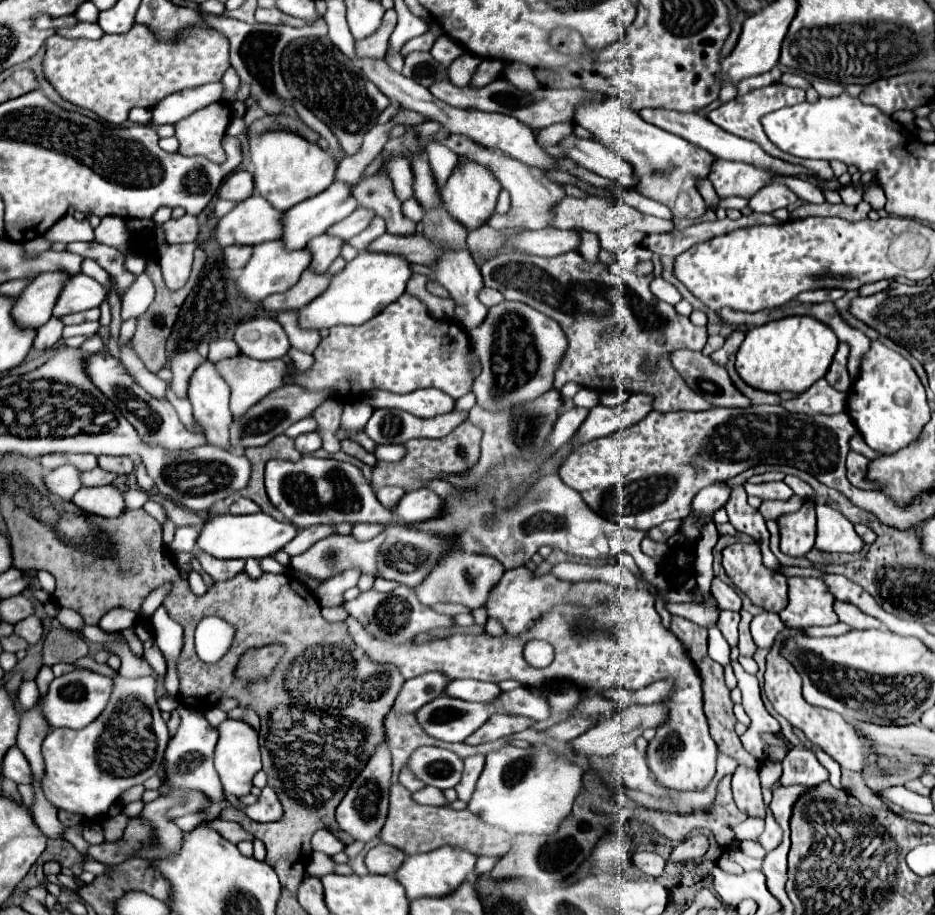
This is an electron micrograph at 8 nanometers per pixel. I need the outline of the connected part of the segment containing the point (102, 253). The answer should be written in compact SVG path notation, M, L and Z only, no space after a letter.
M92 241L92 243L68 243L66 251L78 253L82 257L96 259L102 269L106 269L110 275L116 277L120 293L124 293L124 289L136 279L132 273L124 271L124 267L122 267L122 263L124 263L122 251L118 251L116 247L108 247L108 245L100 245L100 243Z

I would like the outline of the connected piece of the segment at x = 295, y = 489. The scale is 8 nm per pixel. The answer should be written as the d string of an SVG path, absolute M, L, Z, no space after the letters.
M304 455L296 463L272 459L265 465L264 484L272 505L300 529L346 521L388 525L394 517L378 503L376 493L370 489L362 471L348 461L318 459L312 455Z

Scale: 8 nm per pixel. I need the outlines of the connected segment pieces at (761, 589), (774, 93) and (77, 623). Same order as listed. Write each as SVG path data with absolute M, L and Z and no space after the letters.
M734 543L734 545L728 545L724 551L722 551L722 565L724 565L724 571L726 575L732 579L732 583L744 593L748 595L748 599L766 609L766 611L772 611L772 613L780 613L786 603L788 603L788 585L786 585L786 577L764 567L762 563L762 555L760 555L760 547L758 543Z
M774 83L774 85L762 87L762 89L754 89L754 91L750 91L748 95L736 97L736 99L720 105L718 109L714 109L714 111L708 113L708 119L710 119L712 123L716 123L718 127L722 127L724 131L732 133L732 135L738 135L738 137L742 137L742 139L750 139L750 141L758 143L764 151L770 151L770 155L774 155L774 157L780 157L780 159L786 159L786 161L790 161L790 163L798 163L798 165L810 167L810 169L814 169L814 171L816 171L820 177L824 177L824 179L834 179L832 167L830 167L828 161L824 161L824 159L800 159L800 157L794 157L794 155L786 155L786 153L784 153L782 149L778 149L778 147L768 139L768 135L764 133L764 127L762 127L762 117L764 117L764 115L768 115L768 113L772 113L772 111L778 111L778 109L782 109L782 107L798 105L798 103L802 103L802 101L804 101L804 91L798 91L798 89L788 87L788 85L784 85L784 83Z
M60 607L60 611L58 611L58 617L56 617L60 623L62 623L62 627L66 627L66 629L72 629L72 627L82 627L84 625L84 621L82 621L82 617L76 613L76 611L72 611L72 609L64 609L64 607Z

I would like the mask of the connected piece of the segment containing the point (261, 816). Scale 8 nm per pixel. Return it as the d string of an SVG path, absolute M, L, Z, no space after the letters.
M269 786L262 789L258 803L243 805L240 810L256 822L280 821L284 817L284 807L282 807L276 793Z

